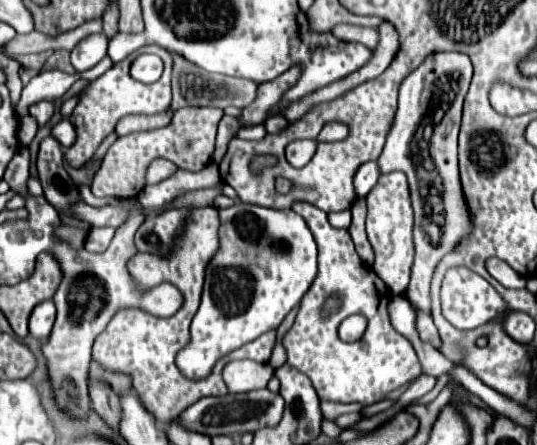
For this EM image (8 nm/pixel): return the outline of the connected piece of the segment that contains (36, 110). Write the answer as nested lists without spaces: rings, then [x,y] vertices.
[[[36,102],[36,104],[32,104],[32,108],[28,110],[36,120],[38,120],[38,124],[42,126],[42,124],[46,124],[48,120],[50,120],[50,116],[52,116],[52,112],[54,112],[54,106],[52,106],[52,102]]]

